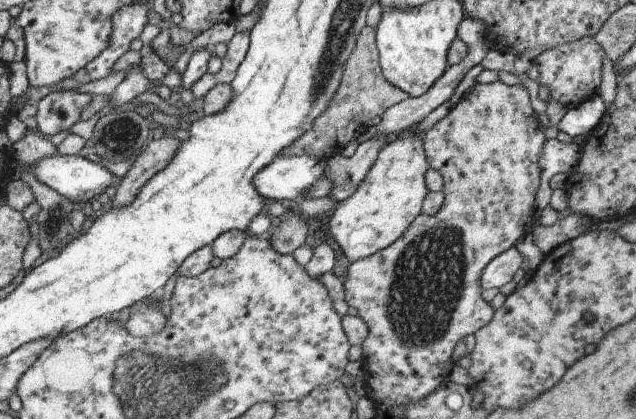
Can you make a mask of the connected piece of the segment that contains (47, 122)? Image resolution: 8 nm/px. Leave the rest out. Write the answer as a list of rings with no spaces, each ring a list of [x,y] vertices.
[[[74,90],[49,93],[36,105],[39,109],[37,111],[37,126],[39,131],[46,137],[53,137],[53,135],[57,135],[61,131],[67,131],[77,121],[81,120],[81,111],[85,111],[89,107],[93,96],[91,93],[79,93],[79,91]]]

